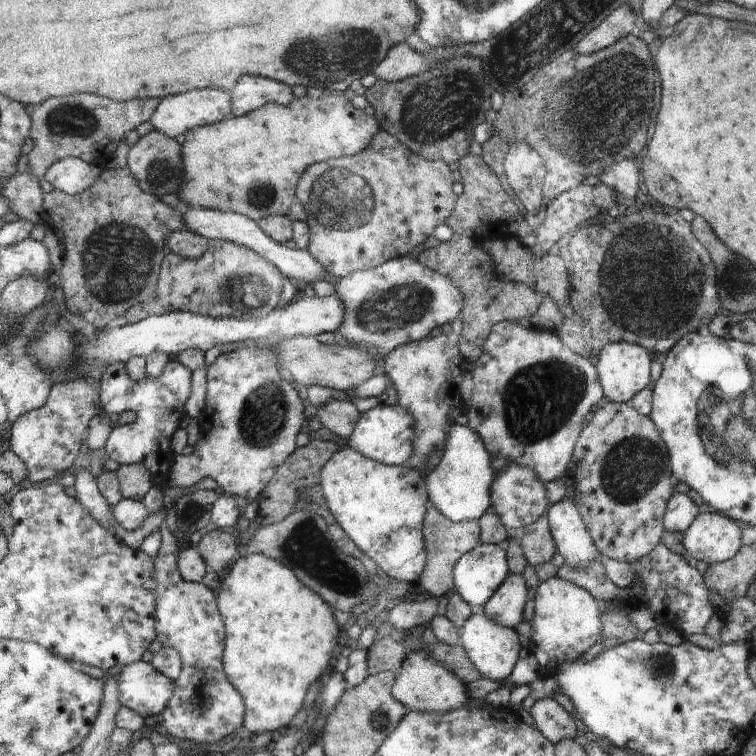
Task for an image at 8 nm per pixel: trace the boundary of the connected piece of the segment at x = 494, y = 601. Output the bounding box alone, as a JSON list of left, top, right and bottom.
[480,574,528,628]

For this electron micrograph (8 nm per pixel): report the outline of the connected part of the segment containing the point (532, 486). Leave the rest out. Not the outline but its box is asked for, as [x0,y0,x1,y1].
[489,462,546,533]

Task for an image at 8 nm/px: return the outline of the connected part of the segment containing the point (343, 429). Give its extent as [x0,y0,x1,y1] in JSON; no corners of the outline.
[315,400,361,439]

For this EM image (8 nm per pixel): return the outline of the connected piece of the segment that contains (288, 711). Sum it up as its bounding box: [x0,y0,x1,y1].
[217,553,340,734]

